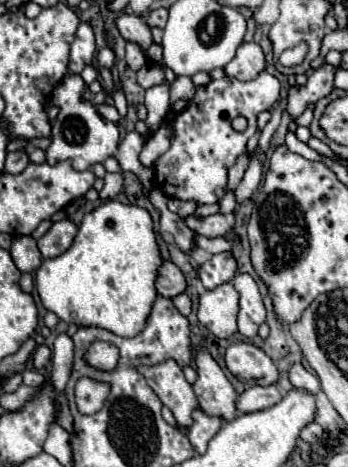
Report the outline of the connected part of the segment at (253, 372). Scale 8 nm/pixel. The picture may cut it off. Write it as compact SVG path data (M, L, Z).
M234 342L226 350L226 368L242 382L254 382L260 386L274 384L278 380L278 370L268 354L250 344L250 342Z

